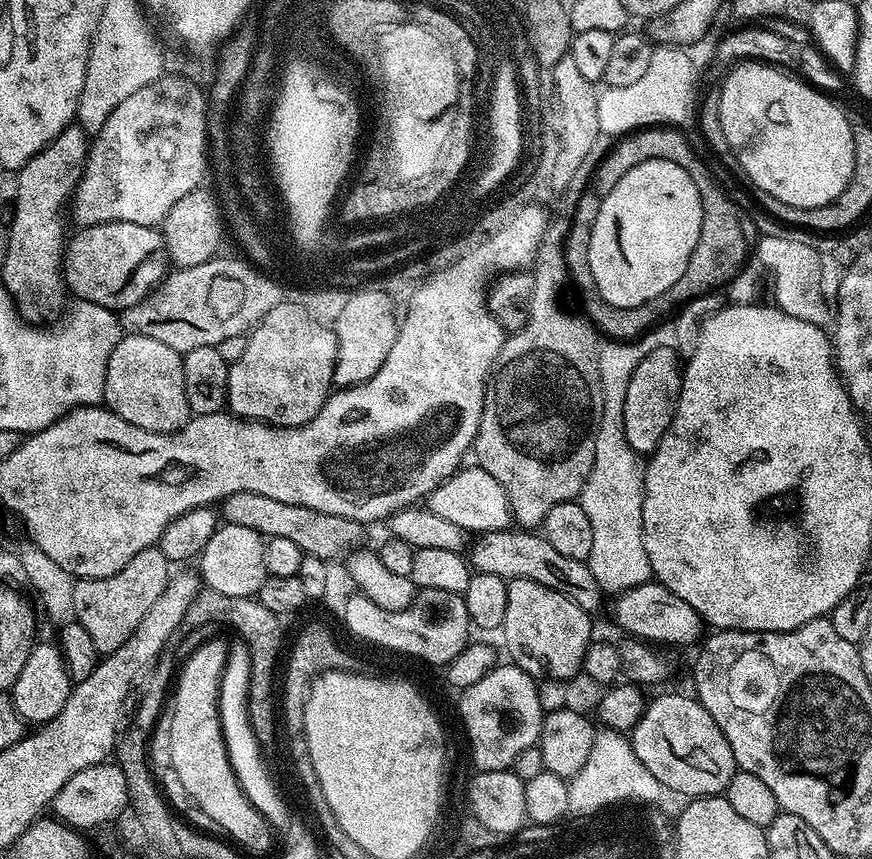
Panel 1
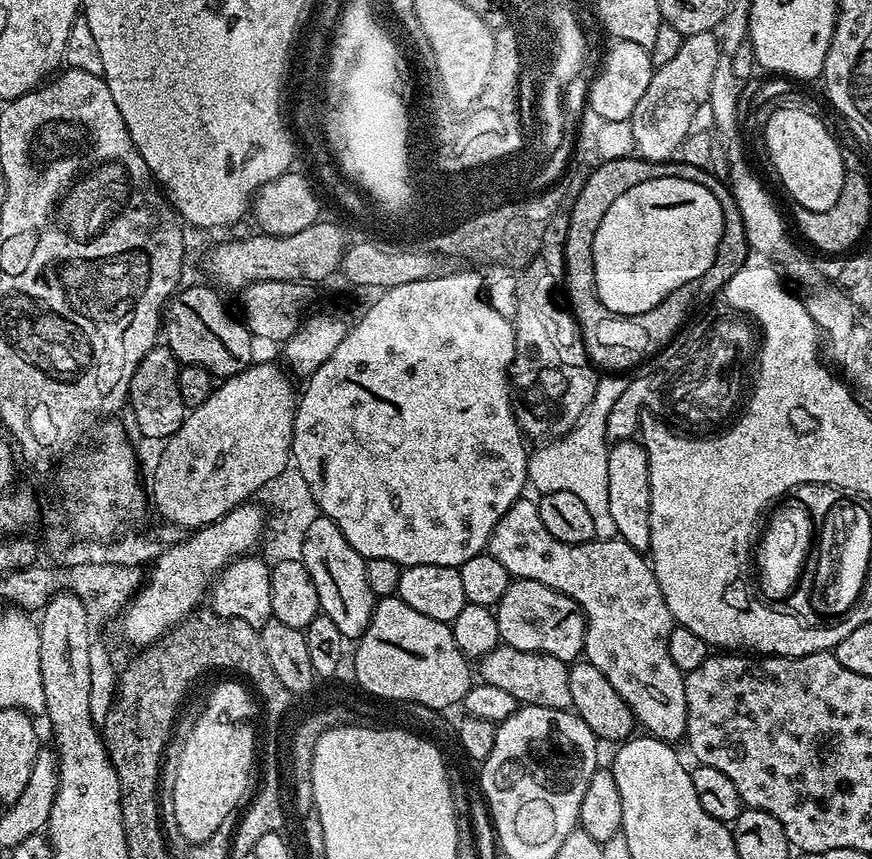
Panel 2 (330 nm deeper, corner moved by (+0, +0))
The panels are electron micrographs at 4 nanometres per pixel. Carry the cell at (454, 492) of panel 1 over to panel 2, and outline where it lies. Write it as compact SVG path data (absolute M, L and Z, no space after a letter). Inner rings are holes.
M521 498L498 518L498 526L494 526L494 534L488 539L486 549L488 555L498 558L502 566L506 566L509 577L517 580L533 580L542 582L542 586L550 586L578 602L584 611L584 650L583 659L590 661L614 686L614 690L630 706L632 719L640 724L645 733L657 740L676 742L686 733L688 703L684 689L685 673L674 666L670 658L670 633L674 621L666 606L666 598L662 598L662 590L658 586L658 578L654 578L652 565L639 552L622 539L601 540L599 538L585 544L567 544L558 542L546 526L542 526L540 510L535 499Z

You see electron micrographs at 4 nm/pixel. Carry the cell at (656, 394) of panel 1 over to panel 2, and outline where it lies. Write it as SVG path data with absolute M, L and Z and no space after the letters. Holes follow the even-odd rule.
M639 439L617 440L609 447L606 478L617 537L641 554L647 553L650 546L650 462Z

